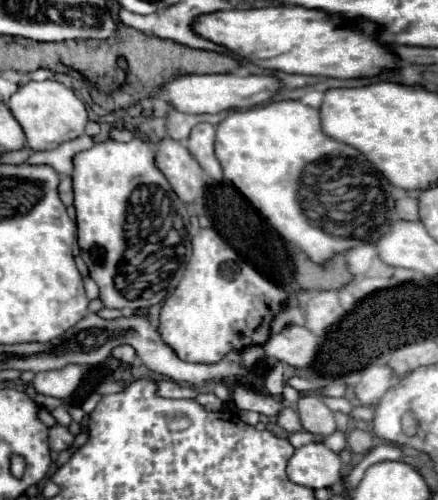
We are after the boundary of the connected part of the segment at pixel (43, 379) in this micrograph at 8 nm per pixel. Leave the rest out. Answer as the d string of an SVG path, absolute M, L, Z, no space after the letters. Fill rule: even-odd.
M67 365L59 371L37 373L33 379L33 389L41 395L47 395L47 397L67 399L79 387L81 377L83 377L83 367Z

